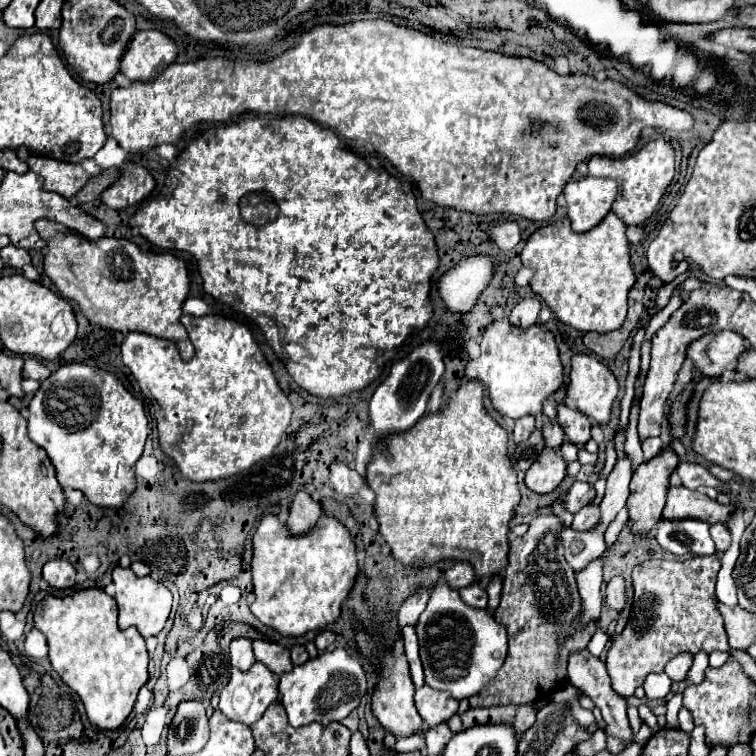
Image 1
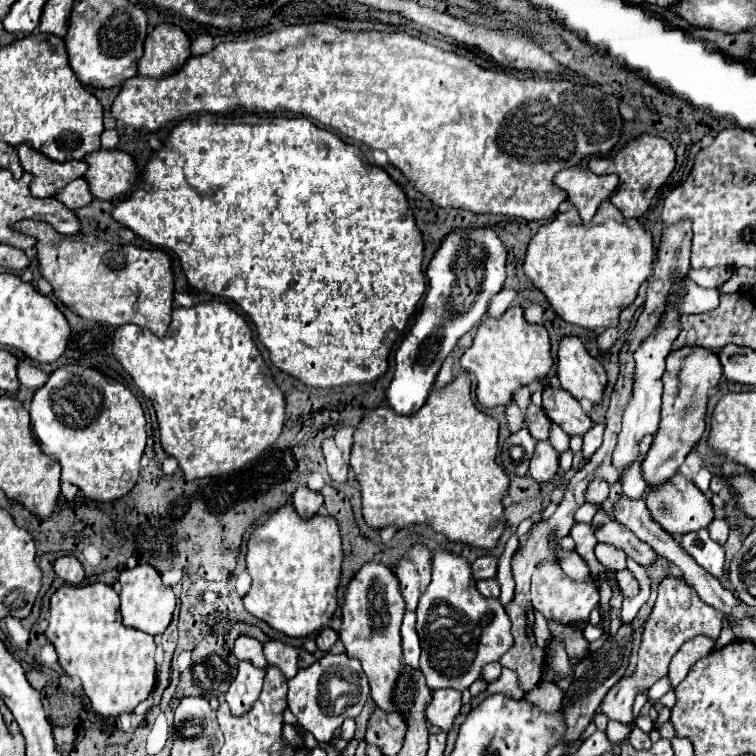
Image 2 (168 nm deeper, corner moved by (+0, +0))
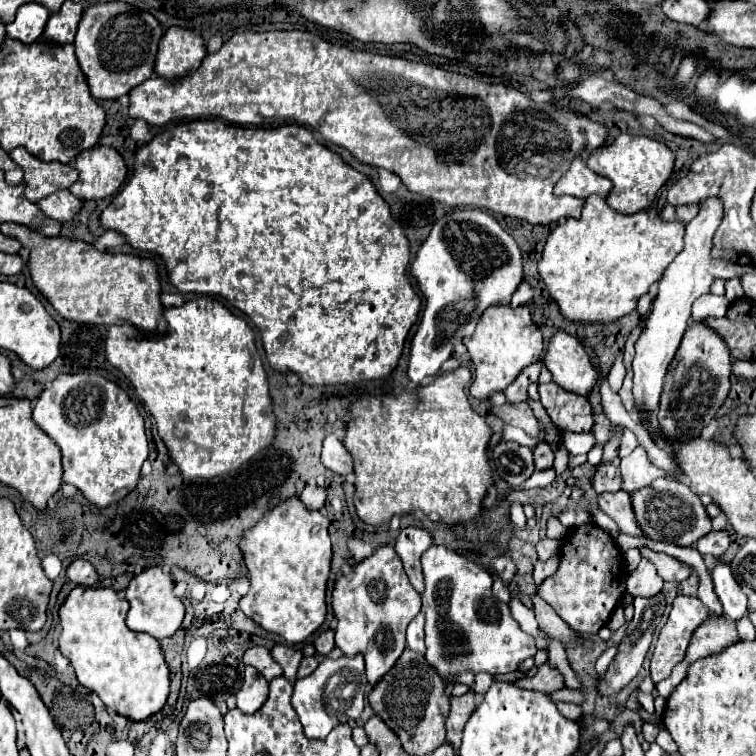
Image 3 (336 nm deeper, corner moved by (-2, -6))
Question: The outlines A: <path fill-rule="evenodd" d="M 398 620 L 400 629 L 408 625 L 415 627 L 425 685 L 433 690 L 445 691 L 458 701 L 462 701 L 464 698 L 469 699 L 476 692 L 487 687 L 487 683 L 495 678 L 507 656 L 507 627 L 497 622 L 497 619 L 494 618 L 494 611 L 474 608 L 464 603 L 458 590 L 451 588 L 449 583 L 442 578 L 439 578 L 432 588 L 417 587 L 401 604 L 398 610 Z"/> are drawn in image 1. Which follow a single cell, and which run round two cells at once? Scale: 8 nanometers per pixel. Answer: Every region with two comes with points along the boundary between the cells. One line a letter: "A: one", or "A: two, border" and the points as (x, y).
A: two, border (431, 588), (424, 610), (418, 616), (417, 623), (414, 626)

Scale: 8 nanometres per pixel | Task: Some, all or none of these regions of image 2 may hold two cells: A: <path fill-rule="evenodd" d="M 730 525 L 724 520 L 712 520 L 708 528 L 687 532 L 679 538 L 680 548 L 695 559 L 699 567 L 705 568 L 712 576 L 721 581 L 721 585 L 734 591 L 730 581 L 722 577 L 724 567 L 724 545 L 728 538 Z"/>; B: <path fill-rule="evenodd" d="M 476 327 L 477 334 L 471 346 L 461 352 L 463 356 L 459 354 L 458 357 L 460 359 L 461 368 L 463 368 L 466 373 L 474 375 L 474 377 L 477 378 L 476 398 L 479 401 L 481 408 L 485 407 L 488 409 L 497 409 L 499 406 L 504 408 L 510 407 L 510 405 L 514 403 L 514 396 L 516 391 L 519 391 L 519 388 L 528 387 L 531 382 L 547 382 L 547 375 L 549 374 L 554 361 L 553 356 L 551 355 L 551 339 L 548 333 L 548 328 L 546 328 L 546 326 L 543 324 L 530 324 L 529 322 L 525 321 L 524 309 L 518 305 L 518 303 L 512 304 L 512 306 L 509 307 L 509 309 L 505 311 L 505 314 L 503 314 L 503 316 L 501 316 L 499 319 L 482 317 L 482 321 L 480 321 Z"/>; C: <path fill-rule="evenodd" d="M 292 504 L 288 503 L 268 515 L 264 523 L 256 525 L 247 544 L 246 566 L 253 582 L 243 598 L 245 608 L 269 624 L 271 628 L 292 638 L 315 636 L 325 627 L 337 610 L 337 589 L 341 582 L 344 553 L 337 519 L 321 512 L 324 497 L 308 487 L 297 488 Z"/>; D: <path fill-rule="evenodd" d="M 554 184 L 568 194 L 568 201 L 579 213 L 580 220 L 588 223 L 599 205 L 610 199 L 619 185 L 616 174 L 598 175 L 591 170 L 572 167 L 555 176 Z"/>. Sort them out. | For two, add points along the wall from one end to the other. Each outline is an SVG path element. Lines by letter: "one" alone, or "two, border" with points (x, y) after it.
A: two, border (705, 529), (713, 539), (723, 546)
B: one
C: two, border (292, 504), (294, 510), (303, 518), (309, 518), (320, 512)
D: one

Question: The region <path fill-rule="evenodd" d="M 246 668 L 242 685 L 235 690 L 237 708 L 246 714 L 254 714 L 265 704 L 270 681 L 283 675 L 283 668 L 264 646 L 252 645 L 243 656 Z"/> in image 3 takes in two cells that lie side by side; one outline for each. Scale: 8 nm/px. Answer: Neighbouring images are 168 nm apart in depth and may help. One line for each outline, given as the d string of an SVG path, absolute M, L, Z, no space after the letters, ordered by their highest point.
M252 645L245 651L244 663L256 668L267 681L273 681L283 675L283 668L270 654L270 649L264 646Z
M246 665L242 685L235 690L237 708L246 714L254 714L265 704L269 695L267 681L253 666Z

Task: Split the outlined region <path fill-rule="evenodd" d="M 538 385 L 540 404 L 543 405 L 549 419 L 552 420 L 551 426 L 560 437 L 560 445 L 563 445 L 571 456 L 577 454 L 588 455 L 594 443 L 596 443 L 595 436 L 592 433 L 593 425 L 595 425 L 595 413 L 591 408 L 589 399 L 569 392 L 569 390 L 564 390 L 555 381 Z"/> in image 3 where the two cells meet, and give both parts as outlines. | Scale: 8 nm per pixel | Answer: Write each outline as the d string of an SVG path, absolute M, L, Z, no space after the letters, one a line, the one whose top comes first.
M555 381L538 385L540 404L552 420L551 426L570 432L592 433L595 413L587 397L564 390Z
M558 426L552 427L560 437L560 445L563 445L571 456L577 454L588 455L594 443L596 443L593 433L576 433L570 432L570 430L562 430Z

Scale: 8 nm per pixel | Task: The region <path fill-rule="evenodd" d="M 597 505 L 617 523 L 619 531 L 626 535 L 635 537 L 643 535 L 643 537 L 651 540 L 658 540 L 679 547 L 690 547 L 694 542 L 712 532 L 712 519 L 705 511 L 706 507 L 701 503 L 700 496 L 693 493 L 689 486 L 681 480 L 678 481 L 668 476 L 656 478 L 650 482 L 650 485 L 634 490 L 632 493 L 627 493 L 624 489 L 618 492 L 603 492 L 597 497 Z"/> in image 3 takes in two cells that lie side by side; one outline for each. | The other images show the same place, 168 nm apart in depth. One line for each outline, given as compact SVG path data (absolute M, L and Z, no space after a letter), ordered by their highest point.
M659 477L650 485L630 493L635 521L643 537L670 543L679 547L690 547L700 538L712 532L711 518L700 496L693 493L689 486L672 477Z
M624 489L618 492L603 492L597 497L597 505L617 523L620 532L635 537L642 535L634 518L630 493Z

